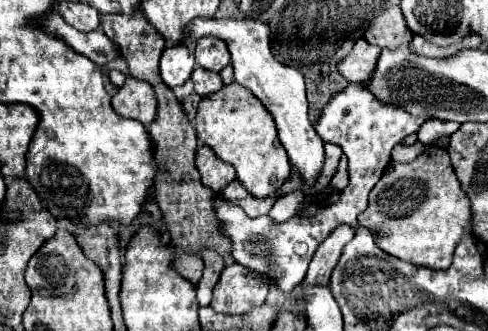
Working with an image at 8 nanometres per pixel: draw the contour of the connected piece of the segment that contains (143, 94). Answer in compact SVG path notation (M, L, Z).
M132 76L126 78L124 86L112 98L112 108L116 114L122 114L122 118L138 120L146 128L150 126L150 122L154 122L158 114L158 102L154 98L152 86Z

